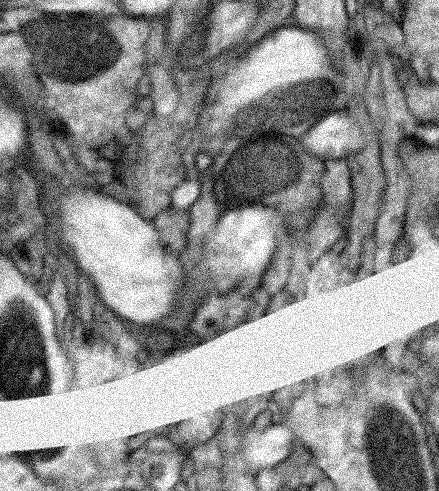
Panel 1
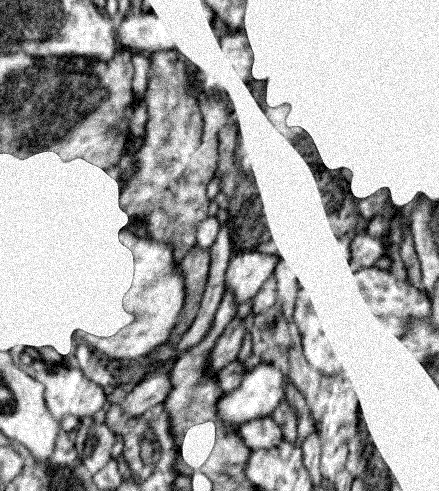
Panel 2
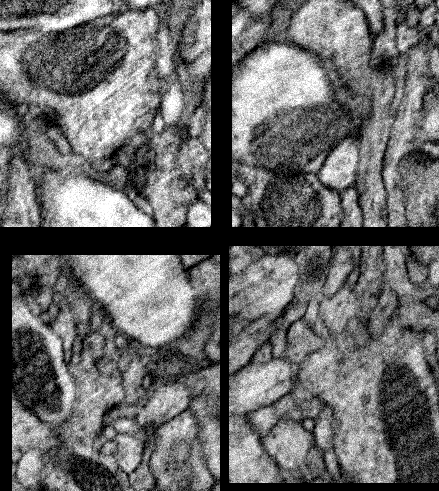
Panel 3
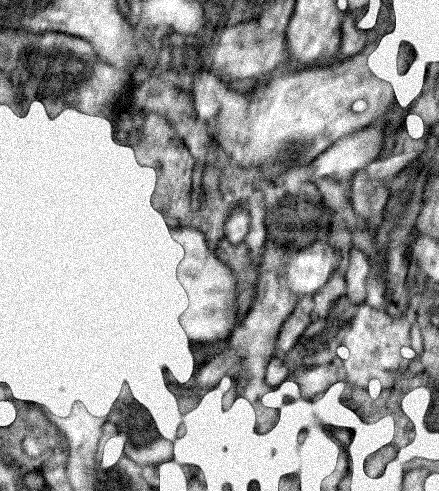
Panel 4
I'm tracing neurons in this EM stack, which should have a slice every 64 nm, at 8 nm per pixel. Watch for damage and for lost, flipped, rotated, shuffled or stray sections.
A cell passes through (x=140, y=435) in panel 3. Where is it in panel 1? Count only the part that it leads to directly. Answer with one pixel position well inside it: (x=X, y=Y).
(x=160, y=443)

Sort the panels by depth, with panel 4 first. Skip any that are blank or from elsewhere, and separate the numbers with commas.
4, 2, 1, 3

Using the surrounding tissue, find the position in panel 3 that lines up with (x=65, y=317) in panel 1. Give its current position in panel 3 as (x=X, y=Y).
(x=73, y=343)

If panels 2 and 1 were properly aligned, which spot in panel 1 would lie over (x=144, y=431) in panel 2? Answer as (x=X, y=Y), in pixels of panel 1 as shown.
(x=211, y=459)

